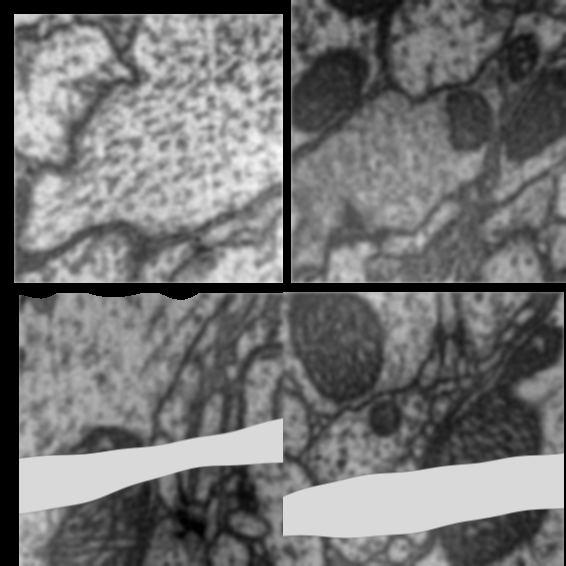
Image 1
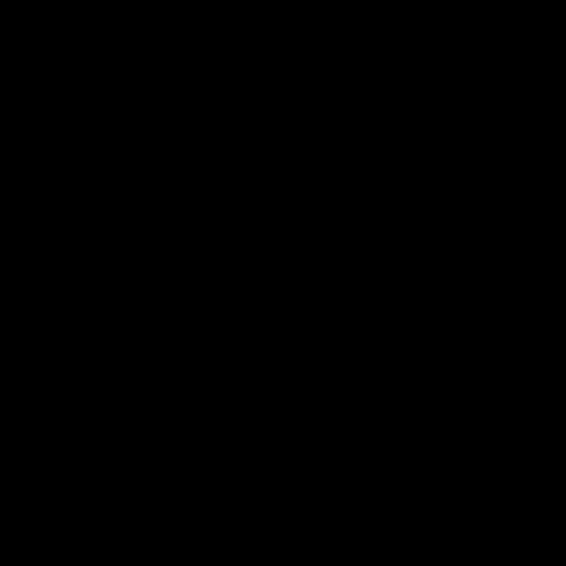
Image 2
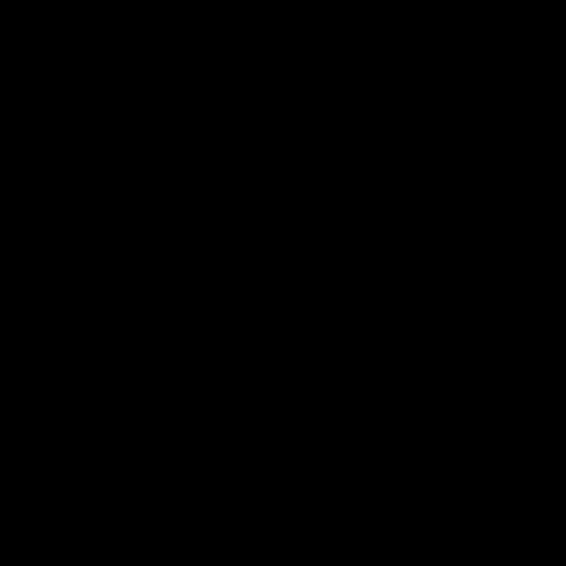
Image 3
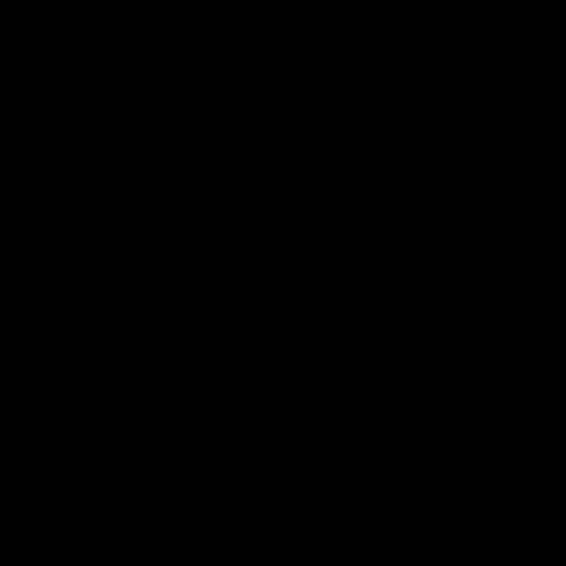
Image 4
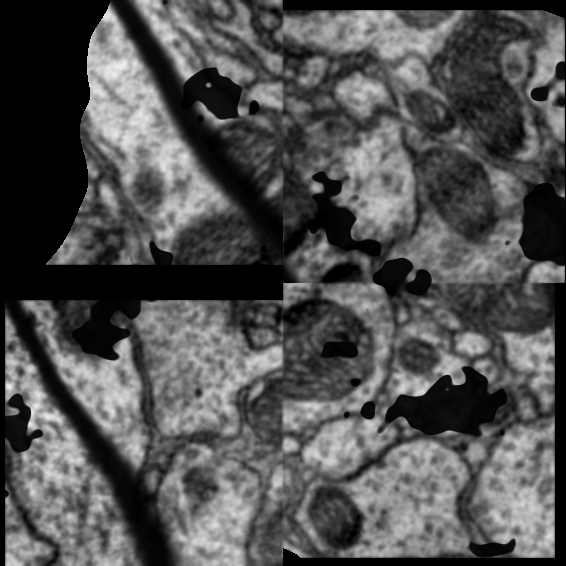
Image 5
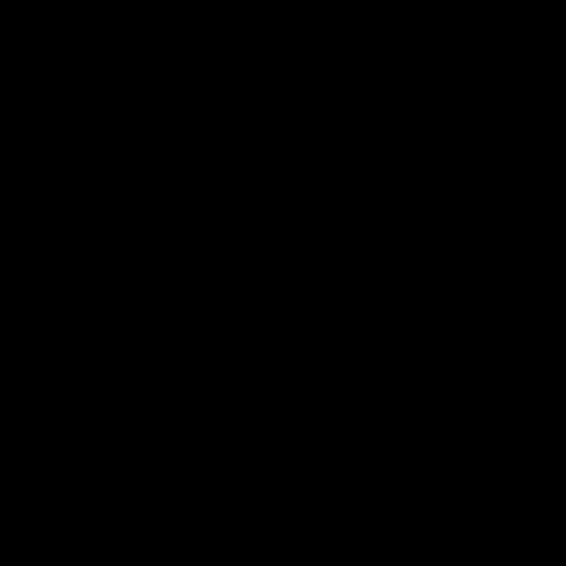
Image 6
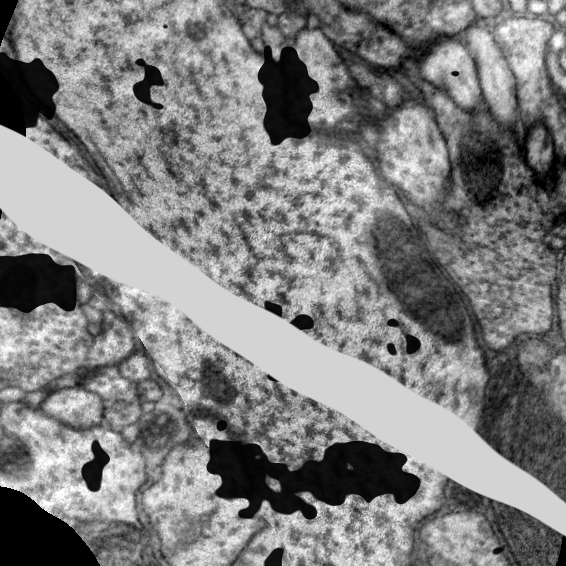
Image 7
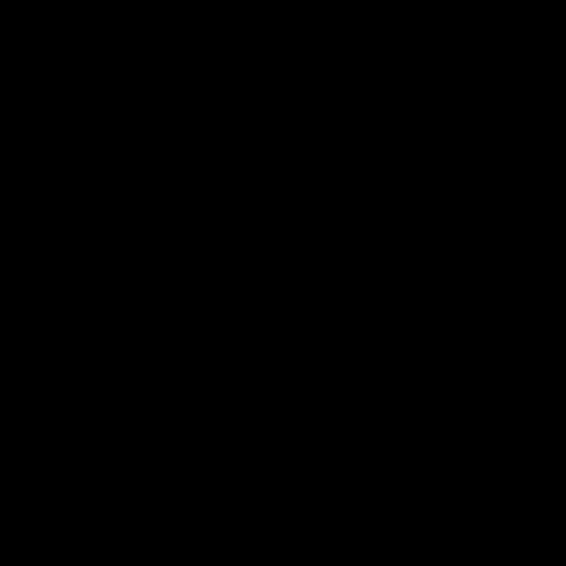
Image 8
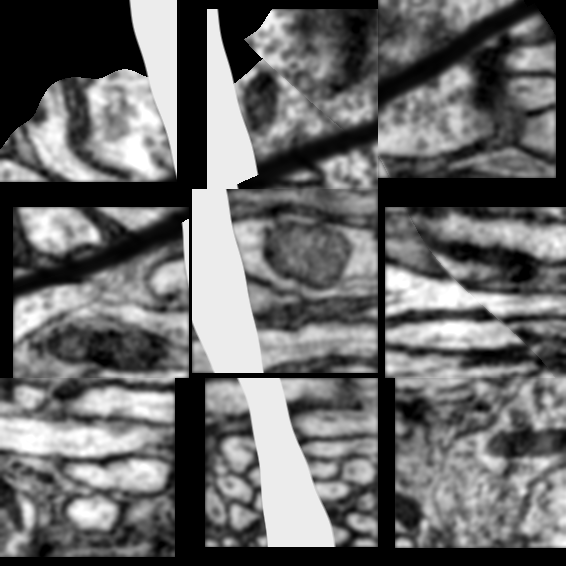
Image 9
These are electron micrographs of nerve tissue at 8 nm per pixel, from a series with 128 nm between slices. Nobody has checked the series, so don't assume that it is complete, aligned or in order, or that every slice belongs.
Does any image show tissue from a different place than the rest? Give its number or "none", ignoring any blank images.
9

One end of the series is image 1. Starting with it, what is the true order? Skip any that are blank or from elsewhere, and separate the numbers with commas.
1, 5, 7

